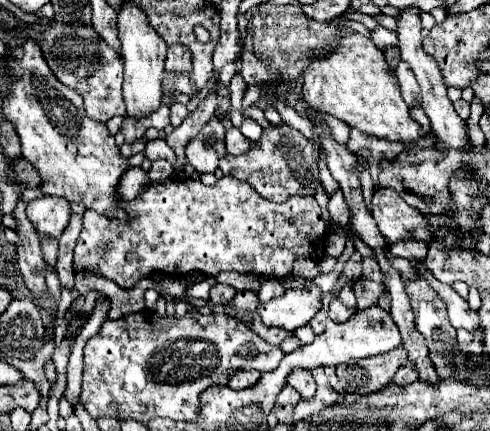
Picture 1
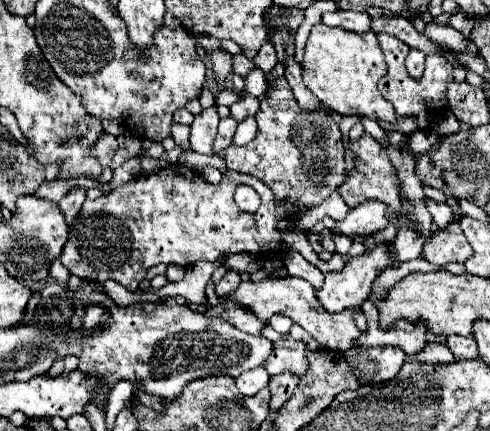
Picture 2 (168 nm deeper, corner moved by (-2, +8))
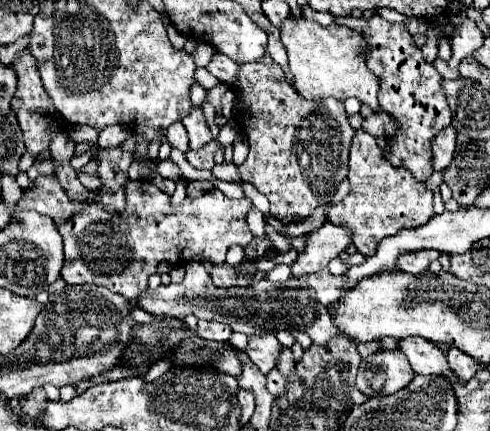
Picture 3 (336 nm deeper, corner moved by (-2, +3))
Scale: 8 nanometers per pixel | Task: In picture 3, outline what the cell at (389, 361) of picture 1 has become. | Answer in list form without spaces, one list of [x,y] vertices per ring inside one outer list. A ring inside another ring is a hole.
[[[400,349],[378,351],[362,359],[356,375],[356,387],[368,397],[390,395],[406,387],[412,377],[414,373],[410,371],[410,363]]]

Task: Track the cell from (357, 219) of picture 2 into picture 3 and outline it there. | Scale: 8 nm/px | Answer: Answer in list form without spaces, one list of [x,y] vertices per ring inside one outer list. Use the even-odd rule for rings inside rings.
[[[324,221],[320,229],[308,233],[308,243],[304,247],[304,253],[290,267],[292,275],[300,277],[304,273],[314,273],[324,269],[328,261],[346,251],[350,243],[352,243],[352,233],[346,227]]]

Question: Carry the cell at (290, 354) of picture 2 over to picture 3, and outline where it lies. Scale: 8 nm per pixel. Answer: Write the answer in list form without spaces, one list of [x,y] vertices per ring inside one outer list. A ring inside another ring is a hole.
[[[268,333],[268,335],[262,335],[262,337],[250,337],[246,353],[248,353],[250,361],[264,375],[268,375],[276,367],[278,359],[280,359],[282,345],[280,345],[280,341],[272,333]],[[264,339],[266,339],[266,343],[264,343]]]

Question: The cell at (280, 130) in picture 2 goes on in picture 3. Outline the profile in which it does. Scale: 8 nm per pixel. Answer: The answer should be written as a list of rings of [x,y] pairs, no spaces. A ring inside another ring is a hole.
[[[266,53],[262,59],[240,65],[238,81],[234,87],[240,89],[238,105],[236,105],[236,123],[244,135],[248,135],[250,153],[242,165],[238,165],[238,173],[242,181],[252,183],[260,193],[264,193],[270,201],[270,215],[282,223],[290,223],[296,217],[308,217],[316,207],[328,203],[336,193],[338,185],[348,175],[348,151],[350,137],[354,129],[348,123],[344,103],[342,101],[306,101],[300,97],[284,77],[280,65]]]

